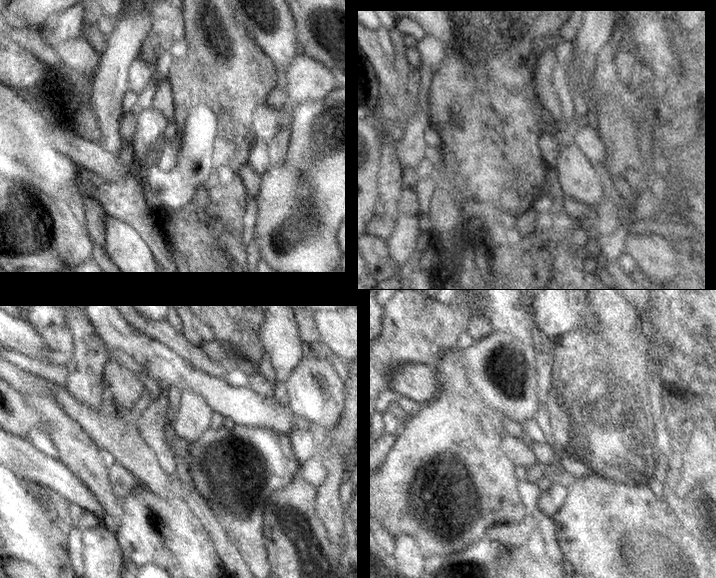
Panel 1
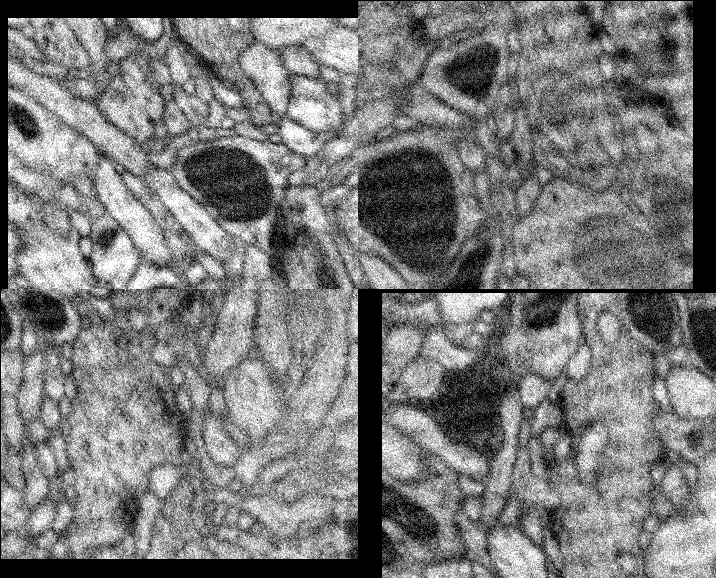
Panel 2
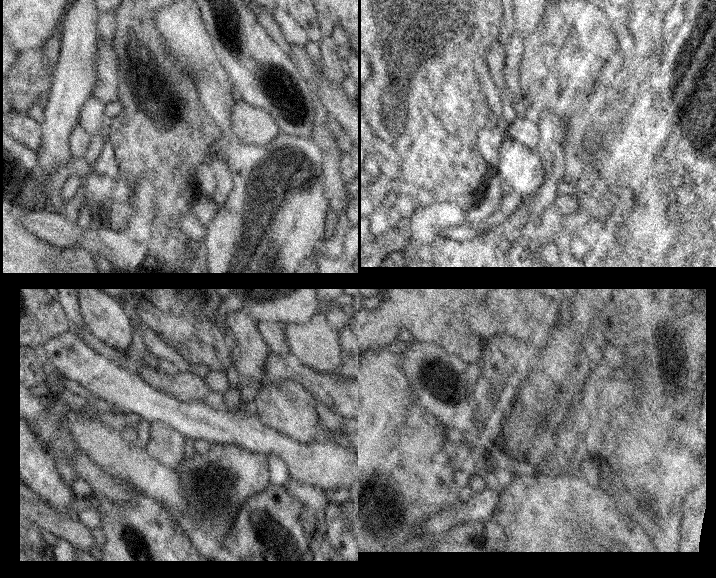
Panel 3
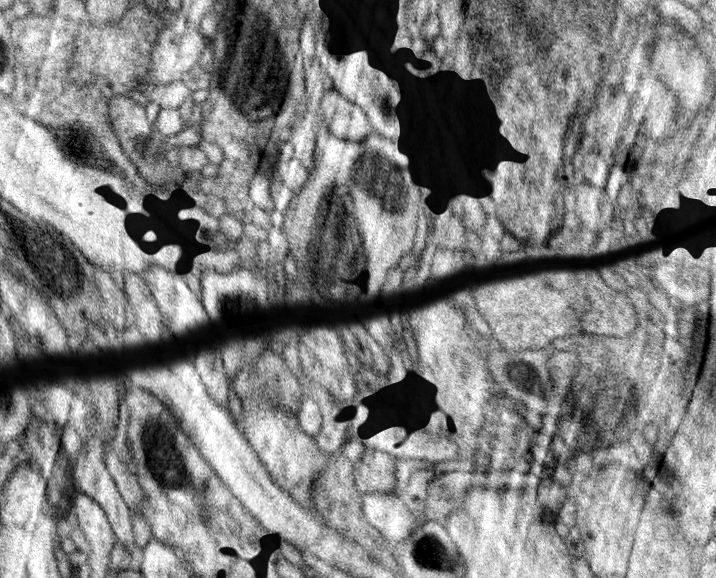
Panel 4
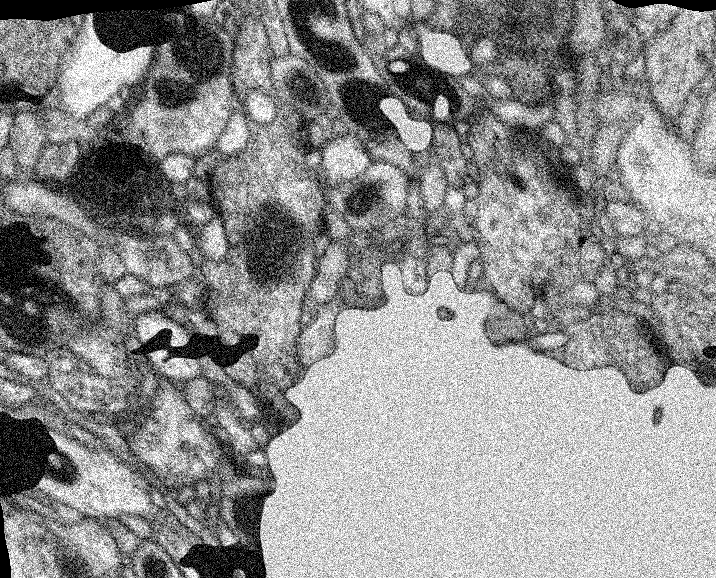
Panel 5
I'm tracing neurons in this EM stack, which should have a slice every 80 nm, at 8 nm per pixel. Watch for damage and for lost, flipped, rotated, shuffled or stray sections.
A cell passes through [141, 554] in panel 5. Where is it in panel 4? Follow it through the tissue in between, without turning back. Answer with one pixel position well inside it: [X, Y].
[90, 518]

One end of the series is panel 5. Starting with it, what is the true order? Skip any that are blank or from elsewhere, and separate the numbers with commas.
5, 2, 1, 3, 4

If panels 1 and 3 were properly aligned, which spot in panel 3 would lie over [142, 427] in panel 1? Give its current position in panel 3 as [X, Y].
[113, 455]

